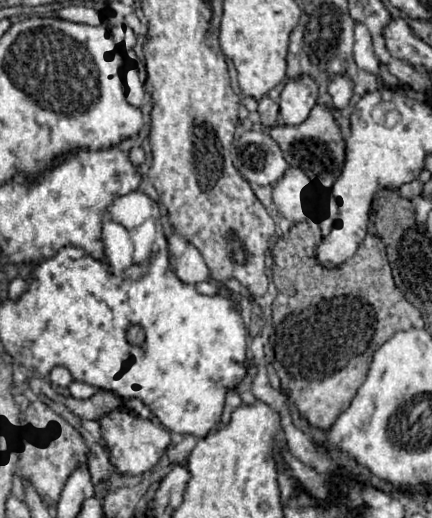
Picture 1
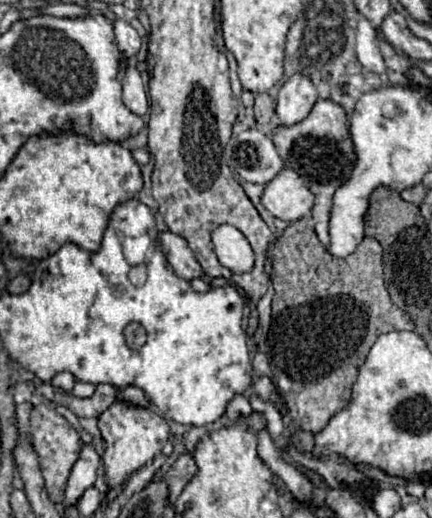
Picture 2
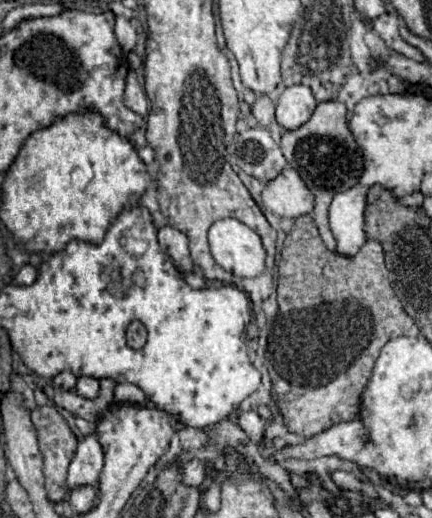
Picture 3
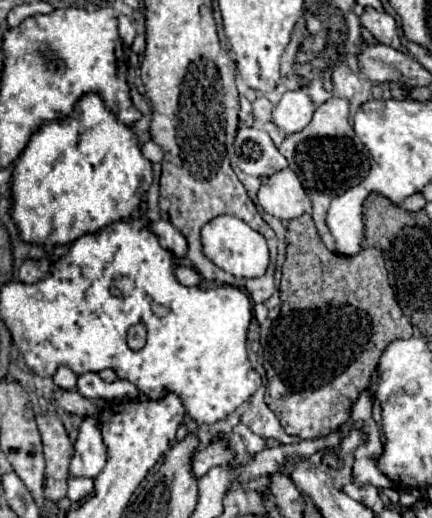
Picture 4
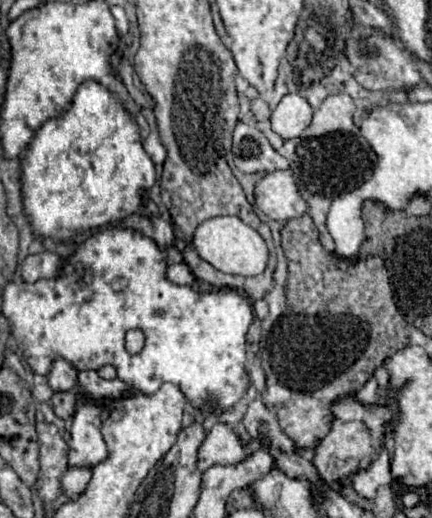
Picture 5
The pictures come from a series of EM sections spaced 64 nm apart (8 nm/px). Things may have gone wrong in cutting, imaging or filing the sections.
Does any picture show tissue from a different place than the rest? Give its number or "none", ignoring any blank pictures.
none

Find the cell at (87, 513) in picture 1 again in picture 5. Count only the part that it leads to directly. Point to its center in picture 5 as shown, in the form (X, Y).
(76, 479)

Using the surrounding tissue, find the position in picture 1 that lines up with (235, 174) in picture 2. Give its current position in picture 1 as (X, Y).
(240, 173)

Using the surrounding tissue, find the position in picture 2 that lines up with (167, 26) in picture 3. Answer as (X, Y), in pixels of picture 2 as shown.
(169, 28)

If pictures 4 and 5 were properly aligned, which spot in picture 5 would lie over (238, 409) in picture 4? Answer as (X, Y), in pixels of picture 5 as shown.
(236, 409)

